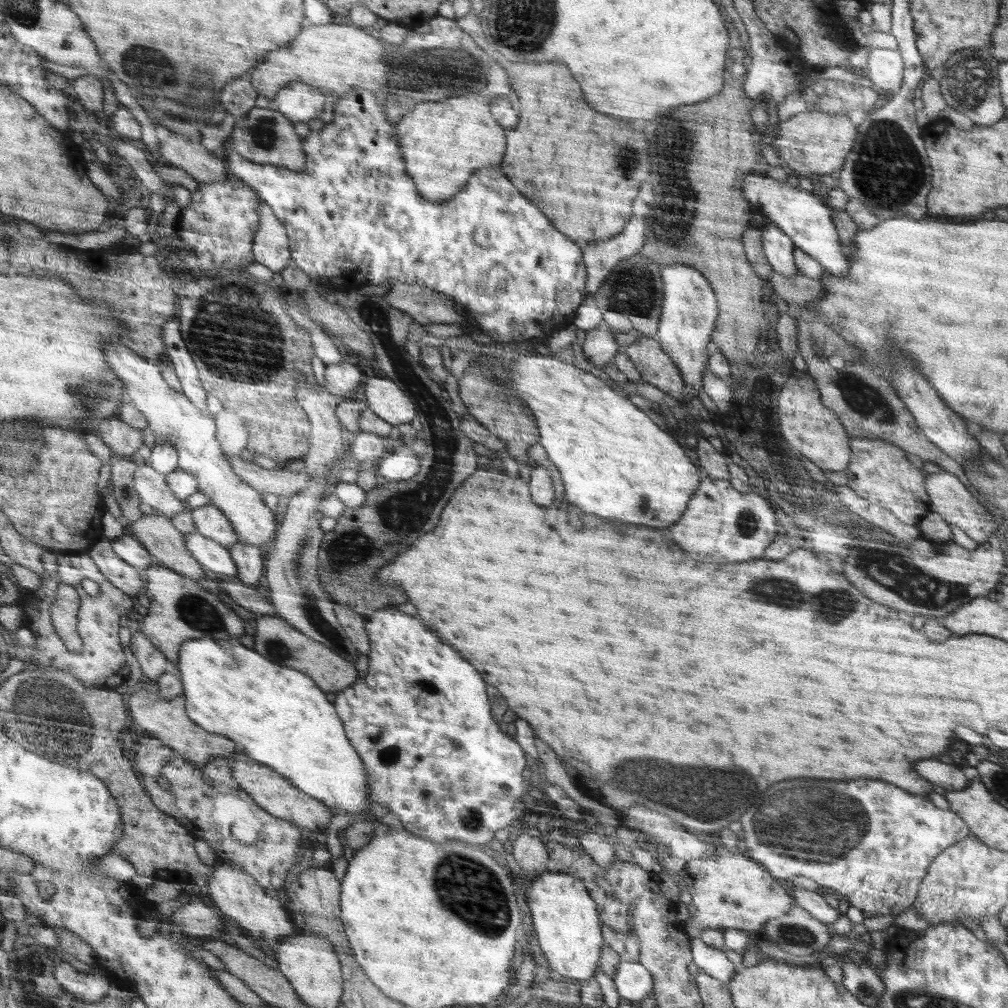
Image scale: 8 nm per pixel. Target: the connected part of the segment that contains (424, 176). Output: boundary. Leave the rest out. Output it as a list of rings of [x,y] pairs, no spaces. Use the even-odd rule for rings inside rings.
[[[466,92],[438,102],[418,103],[396,124],[405,166],[410,168],[406,172],[430,202],[449,201],[465,189],[474,172],[488,166],[500,166],[504,158],[504,127],[490,116],[489,104],[482,96]]]

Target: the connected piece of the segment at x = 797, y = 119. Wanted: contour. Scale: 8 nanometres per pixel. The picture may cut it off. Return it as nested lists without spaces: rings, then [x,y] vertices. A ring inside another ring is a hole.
[[[818,111],[796,114],[792,119],[780,121],[773,146],[781,162],[792,168],[799,177],[831,175],[845,165],[846,157],[858,137],[858,127],[849,116],[834,116]]]

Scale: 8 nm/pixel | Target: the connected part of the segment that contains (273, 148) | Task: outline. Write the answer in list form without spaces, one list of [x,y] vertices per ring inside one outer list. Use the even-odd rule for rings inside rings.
[[[274,107],[254,108],[242,121],[237,121],[229,145],[232,145],[242,157],[263,166],[274,165],[280,169],[300,171],[308,164],[304,143],[294,132],[292,121],[284,118]]]

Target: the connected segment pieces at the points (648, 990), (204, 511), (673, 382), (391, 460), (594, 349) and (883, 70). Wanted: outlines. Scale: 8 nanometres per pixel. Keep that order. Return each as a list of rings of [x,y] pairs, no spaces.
[[[620,962],[612,978],[618,994],[625,1002],[638,1004],[651,997],[652,990],[654,990],[652,975],[640,962]]]
[[[210,503],[208,506],[193,510],[197,522],[198,532],[212,538],[228,549],[232,549],[240,542],[240,534],[234,527],[232,520],[226,516],[225,510]]]
[[[642,335],[626,348],[628,358],[640,372],[646,383],[656,384],[656,388],[672,396],[677,401],[682,400],[684,381],[678,365],[662,350],[656,337]]]
[[[406,444],[378,460],[374,467],[376,474],[387,481],[403,481],[416,477],[420,469],[421,457]]]
[[[605,324],[586,331],[585,343],[582,344],[584,356],[588,362],[604,368],[613,362],[617,354],[618,342],[614,338],[614,331]]]
[[[872,49],[865,72],[874,83],[874,88],[883,94],[900,87],[904,81],[904,57],[898,49]]]

